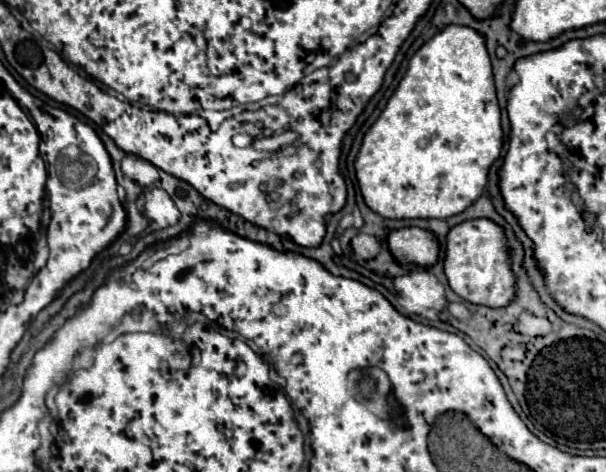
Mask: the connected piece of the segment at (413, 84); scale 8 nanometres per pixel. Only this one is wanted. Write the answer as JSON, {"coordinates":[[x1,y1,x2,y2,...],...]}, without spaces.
{"coordinates":[[446,25,442,31,438,31,430,41,426,41,408,61,408,77,404,77,400,81,400,85,396,87,396,91,392,93,392,97,388,99,386,107,382,109,380,117,376,119,376,123,366,131,364,139,362,139,362,147,356,155,354,167,356,167,356,179,360,185,360,193,366,201,366,205,388,219,446,219,452,215,462,213,466,207,470,207,482,193,482,189,486,187,486,177,488,177,488,167,500,157,500,149,502,149,502,127,500,127,500,107,496,101,496,89,494,89,494,77,492,77,492,65,488,59,488,51,486,51,486,37,480,35,476,29,472,27,464,27,464,25]]}

